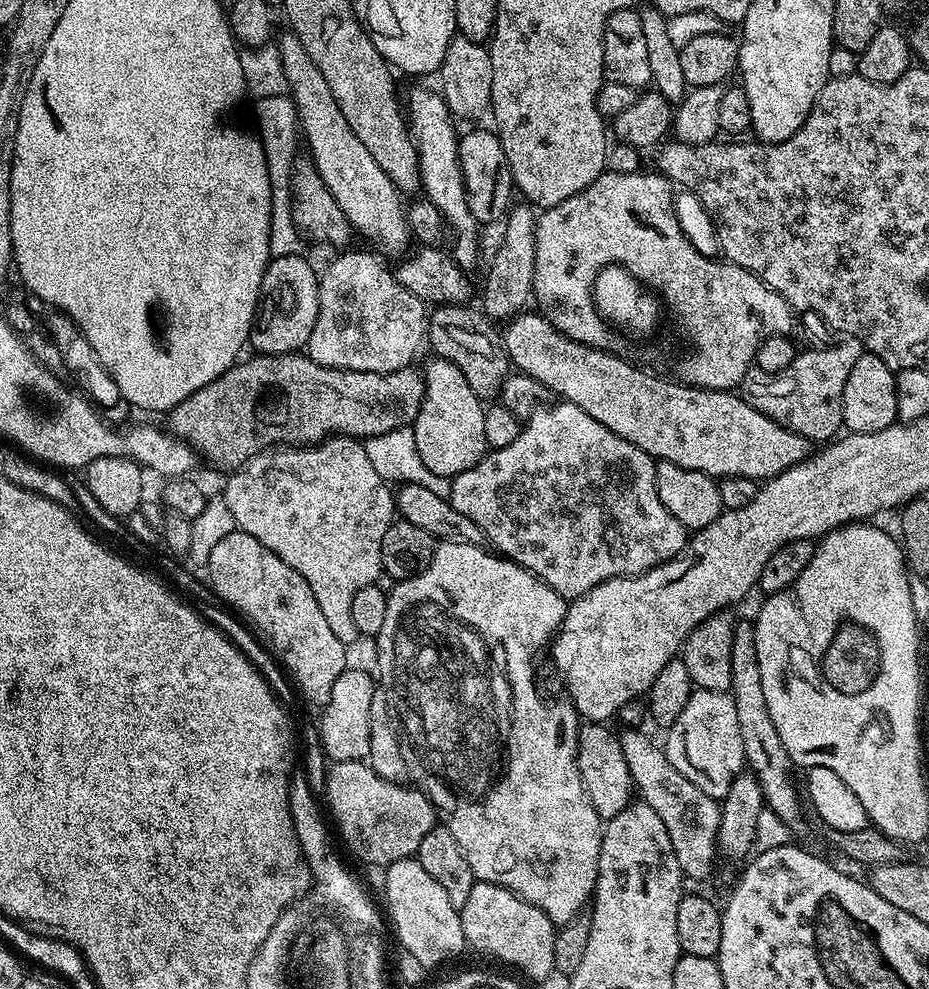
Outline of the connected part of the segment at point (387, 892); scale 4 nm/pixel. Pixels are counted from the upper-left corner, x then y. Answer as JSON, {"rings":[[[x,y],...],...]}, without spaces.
{"rings":[[[415,858],[395,860],[383,869],[384,900],[386,916],[390,928],[396,931],[400,944],[412,955],[411,959],[428,969],[435,969],[435,964],[444,964],[451,956],[465,951],[464,931],[460,921],[460,909],[450,903],[450,897],[442,885],[434,882],[426,870],[422,870]]]}

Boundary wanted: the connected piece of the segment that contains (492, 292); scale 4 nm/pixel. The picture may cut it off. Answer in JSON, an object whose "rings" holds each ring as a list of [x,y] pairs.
{"rings":[[[516,202],[511,205],[503,221],[504,233],[501,234],[500,245],[497,246],[496,253],[493,254],[492,261],[488,264],[488,277],[484,280],[482,311],[493,322],[507,322],[519,316],[529,307],[533,299],[537,219],[533,205],[527,202]]]}

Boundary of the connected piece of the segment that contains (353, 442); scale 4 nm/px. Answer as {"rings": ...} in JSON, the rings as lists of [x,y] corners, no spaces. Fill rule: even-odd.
{"rings":[[[336,434],[329,439],[320,441],[315,446],[277,446],[267,452],[260,452],[257,456],[246,461],[241,468],[235,469],[229,476],[232,477],[224,484],[222,499],[230,506],[230,514],[234,514],[237,529],[258,538],[258,542],[262,542],[262,546],[266,546],[266,550],[278,554],[278,558],[282,562],[286,562],[286,566],[298,570],[298,574],[302,574],[302,578],[306,578],[306,586],[310,586],[310,591],[313,592],[318,606],[322,609],[322,615],[330,626],[330,631],[346,646],[352,646],[352,643],[358,640],[354,618],[350,615],[350,609],[354,606],[354,594],[358,594],[358,590],[362,590],[362,586],[370,586],[381,579],[382,538],[386,538],[386,530],[397,515],[396,497],[393,489],[389,482],[382,479],[378,471],[374,470],[363,443],[359,439]]]}

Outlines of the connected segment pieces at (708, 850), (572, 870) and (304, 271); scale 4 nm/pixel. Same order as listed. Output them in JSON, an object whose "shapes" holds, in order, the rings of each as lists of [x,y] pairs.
{"shapes":[[[[624,730],[619,733],[620,745],[626,766],[632,775],[632,782],[639,799],[666,825],[670,834],[670,846],[678,858],[678,866],[685,877],[691,880],[704,880],[716,868],[718,849],[718,826],[720,825],[720,804],[717,797],[706,794],[690,782],[666,758],[663,747],[655,744],[644,730]]],[[[456,540],[437,543],[430,566],[426,566],[426,570],[411,576],[409,580],[402,580],[391,586],[393,588],[388,592],[385,621],[374,640],[377,668],[375,671],[381,689],[387,694],[388,707],[391,710],[393,724],[396,725],[409,779],[418,785],[420,791],[428,795],[428,801],[436,807],[439,823],[446,830],[450,830],[450,834],[454,834],[455,840],[458,841],[458,846],[462,846],[462,854],[466,854],[466,862],[470,862],[470,870],[477,881],[502,886],[526,902],[538,906],[538,910],[542,910],[542,914],[546,914],[546,918],[550,918],[553,925],[569,924],[583,913],[580,912],[583,908],[585,911],[589,907],[595,893],[604,830],[600,815],[588,801],[576,765],[582,717],[571,703],[548,705],[540,697],[540,692],[536,689],[536,668],[532,665],[536,655],[543,648],[545,651],[555,637],[568,612],[569,601],[558,595],[550,586],[546,586],[546,582],[539,580],[527,568],[518,566],[514,561],[480,544],[460,544]]],[[[297,254],[269,259],[260,287],[256,321],[248,336],[248,344],[253,353],[277,356],[287,352],[300,352],[307,345],[318,318],[320,282],[317,269],[312,269],[302,257],[303,255]]]]}

